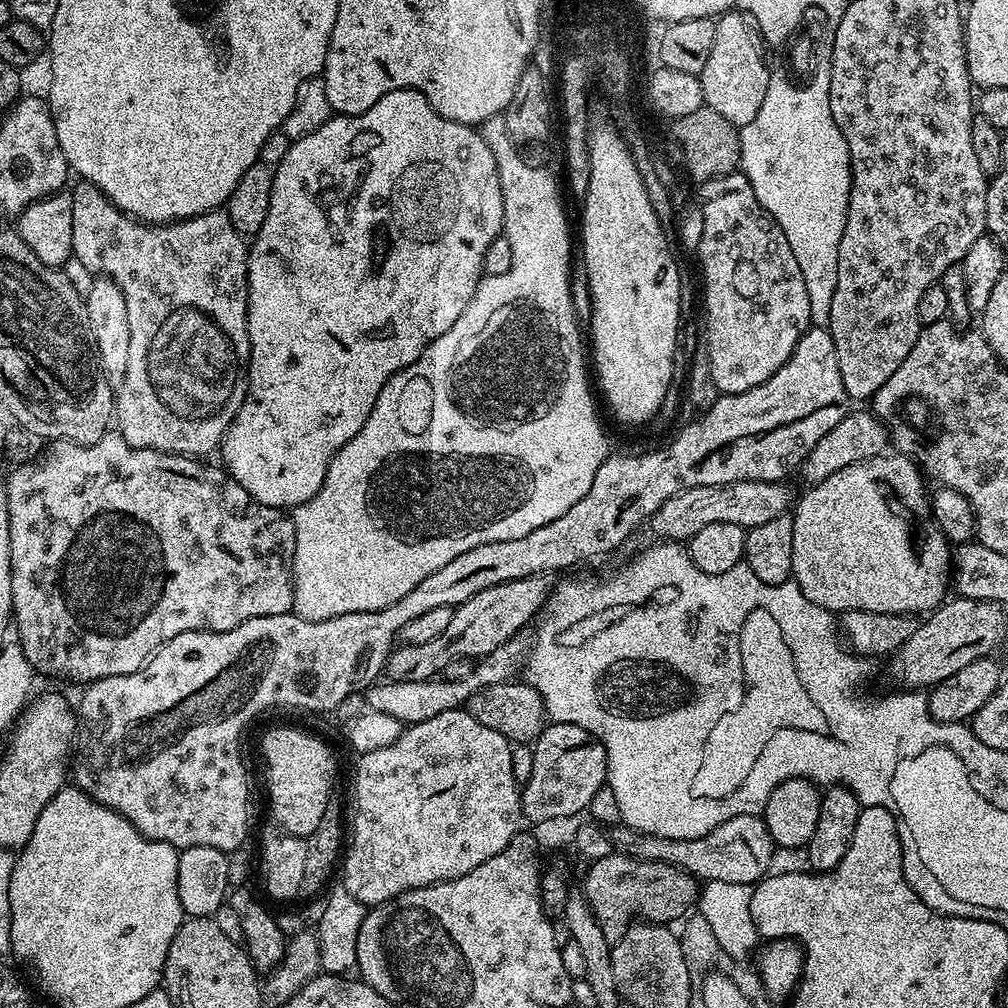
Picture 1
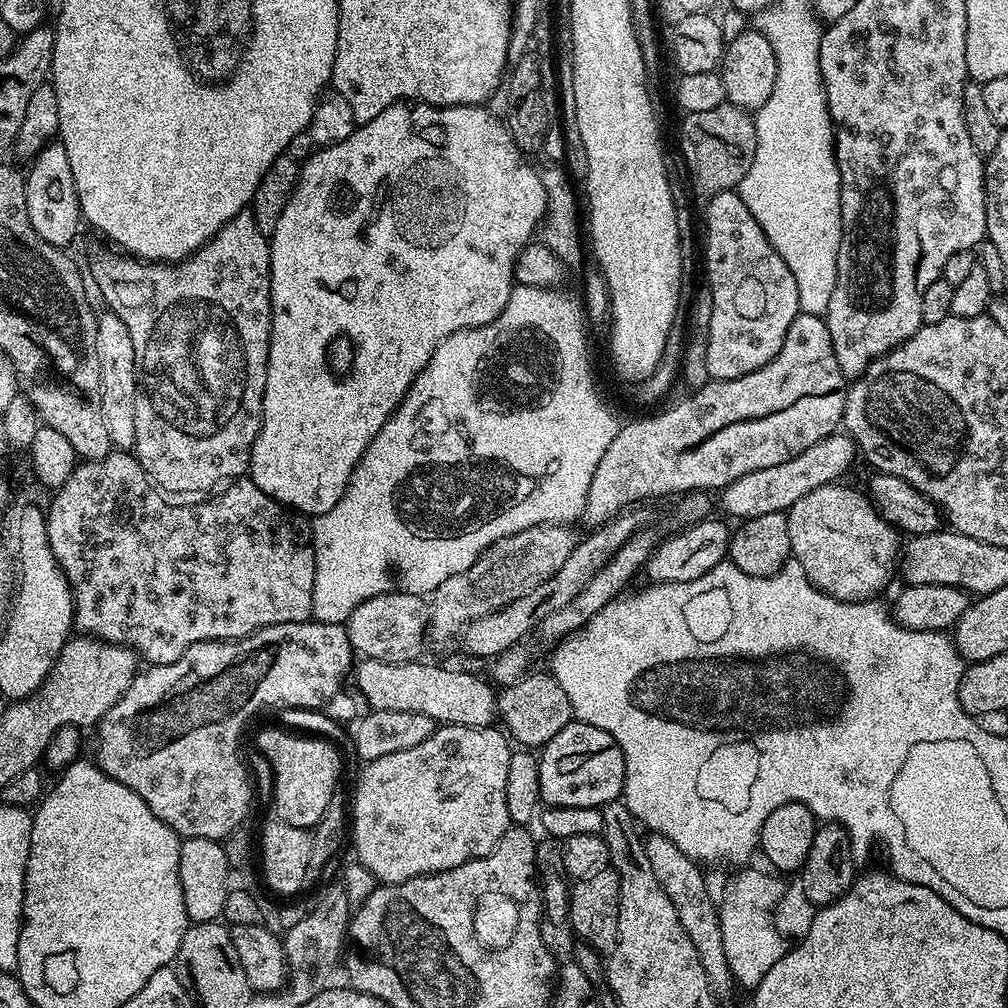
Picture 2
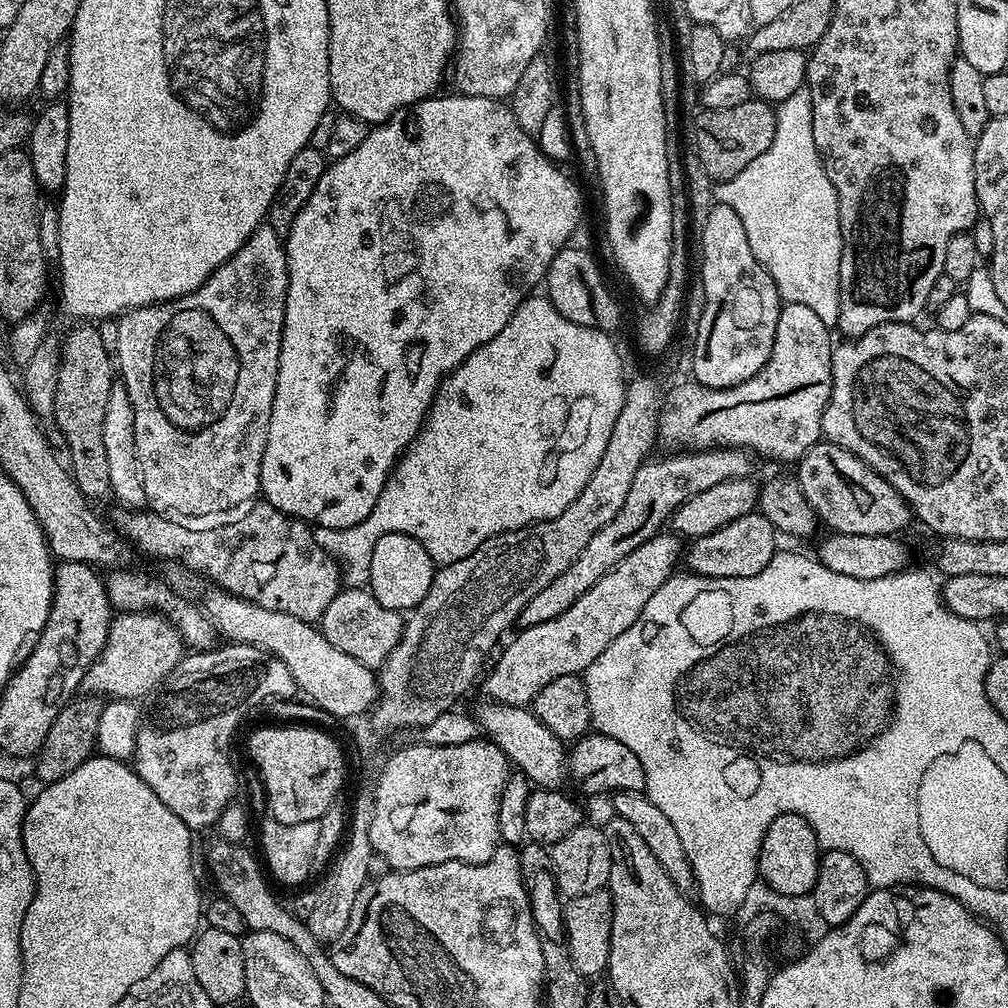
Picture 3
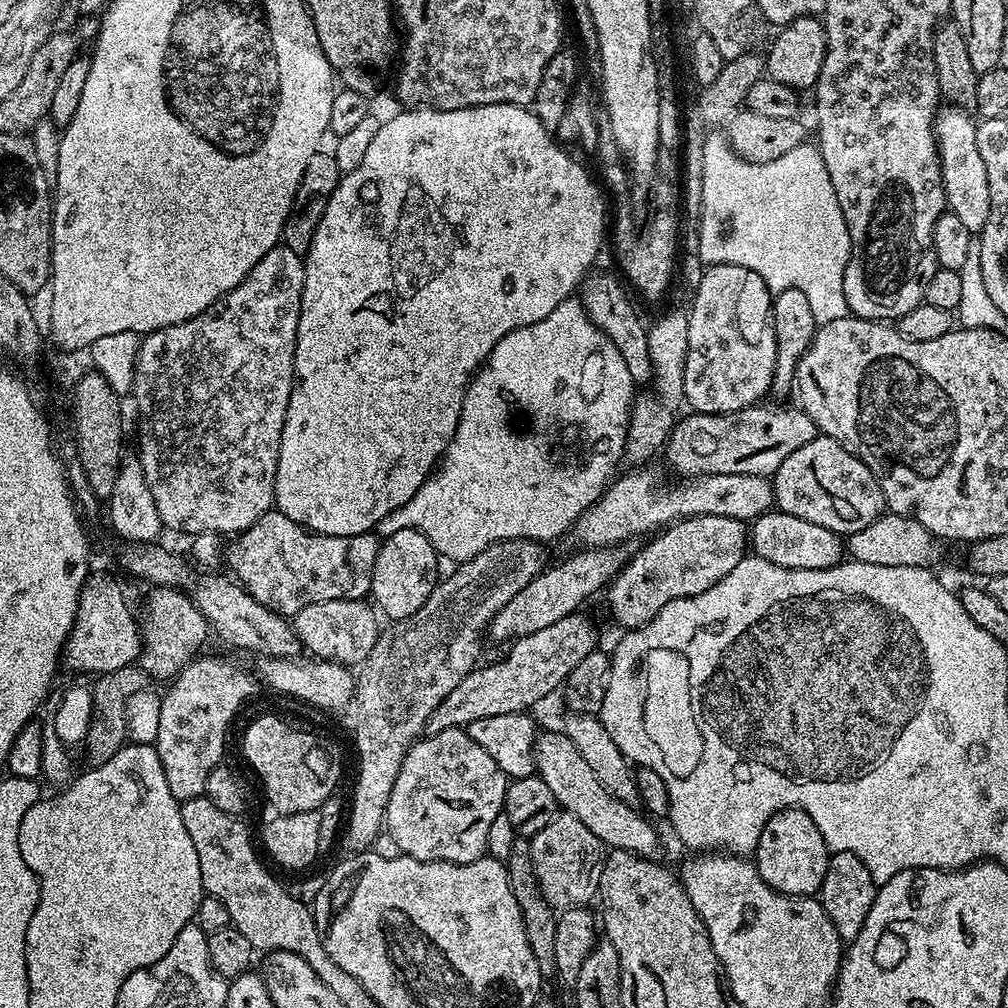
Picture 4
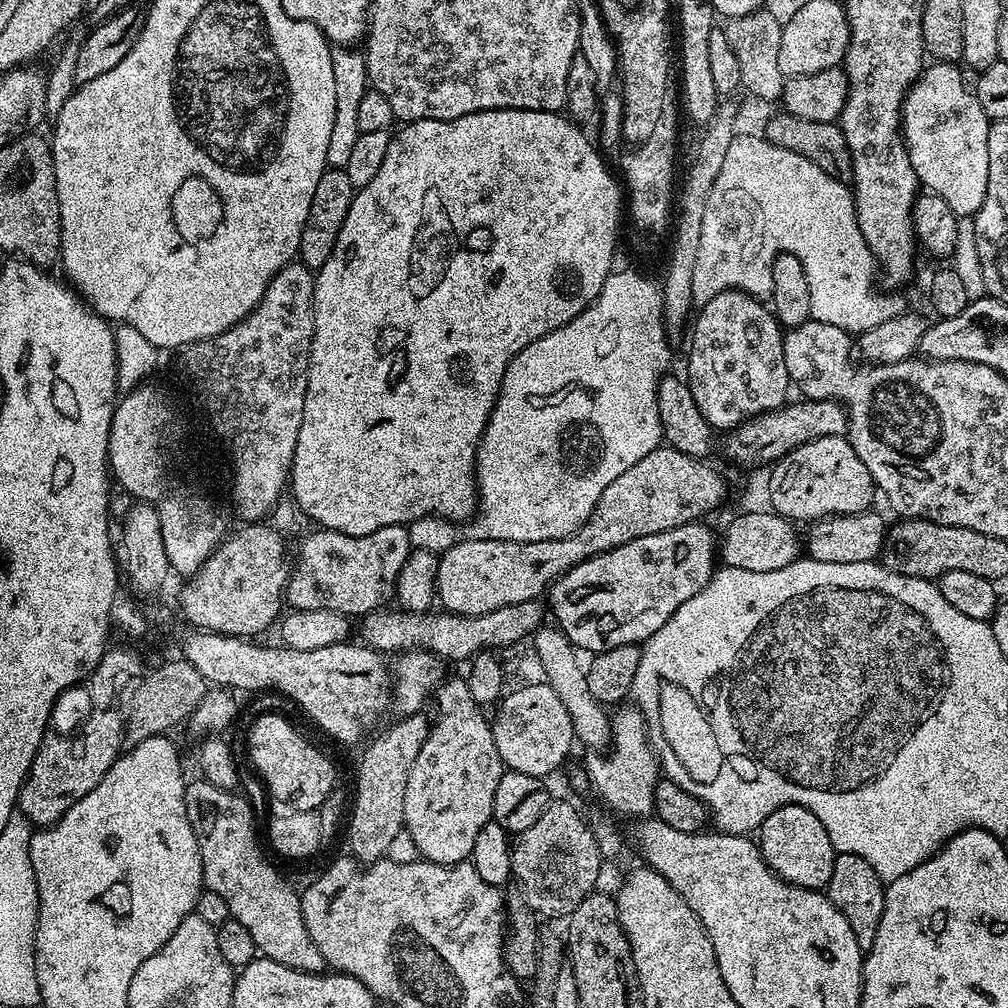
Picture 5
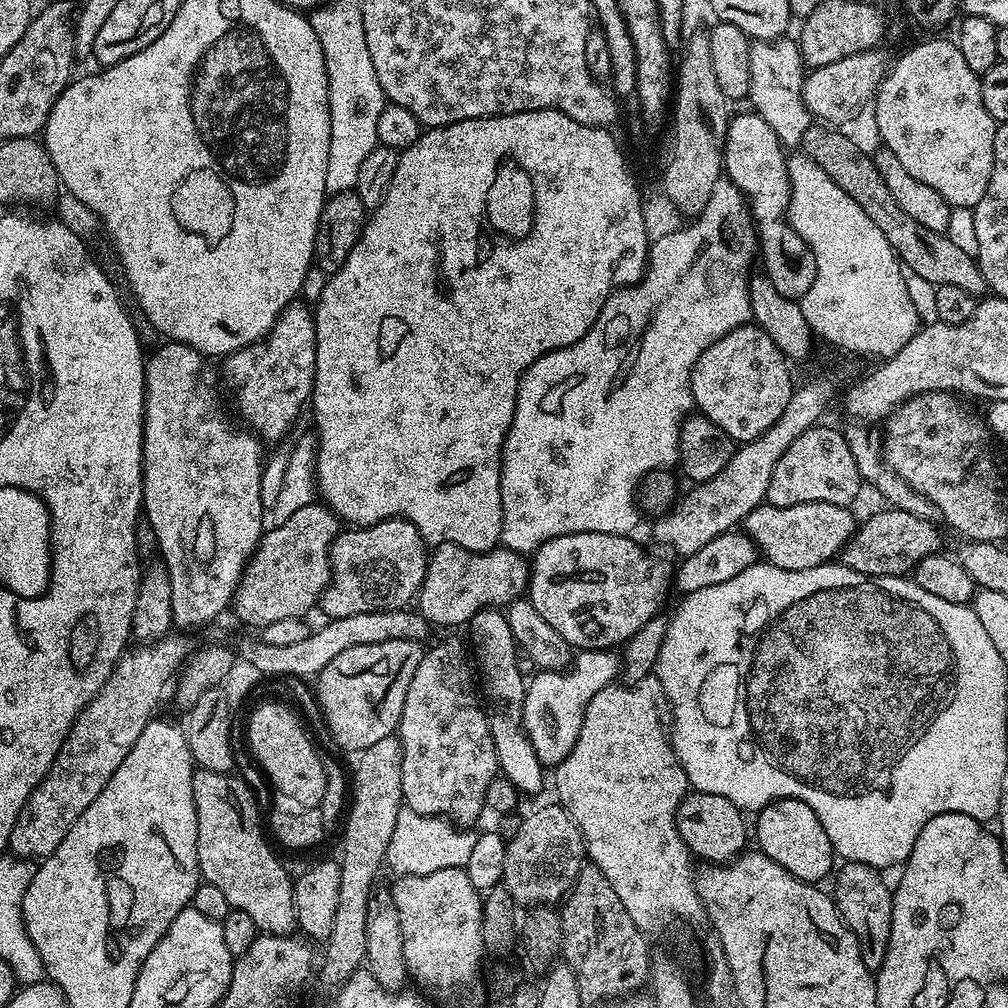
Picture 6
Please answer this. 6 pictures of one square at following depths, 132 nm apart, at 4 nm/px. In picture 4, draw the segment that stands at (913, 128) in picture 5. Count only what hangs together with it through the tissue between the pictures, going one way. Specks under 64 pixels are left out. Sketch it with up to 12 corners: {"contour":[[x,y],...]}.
{"contour":[[955,106],[935,127],[946,208],[978,234],[990,186],[977,121]]}

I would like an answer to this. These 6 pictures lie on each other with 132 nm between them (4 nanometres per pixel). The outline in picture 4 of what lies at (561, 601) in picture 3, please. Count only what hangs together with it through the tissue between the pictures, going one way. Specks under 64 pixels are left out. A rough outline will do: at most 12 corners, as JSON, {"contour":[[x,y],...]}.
{"contour":[[804,409],[681,415],[680,478],[771,477],[818,434]]}

